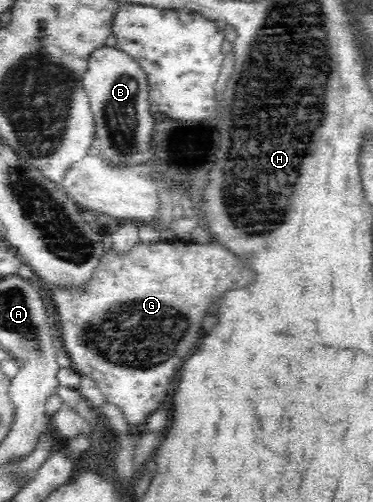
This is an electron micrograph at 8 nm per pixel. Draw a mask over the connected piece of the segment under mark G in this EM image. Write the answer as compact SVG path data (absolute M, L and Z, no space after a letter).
M176 240L169 243L152 242L144 244L138 242L137 246L125 256L118 256L113 249L108 250L102 256L102 261L98 264L97 270L93 273L92 279L79 290L62 290L62 288L49 288L48 291L52 295L54 302L55 313L59 318L59 329L61 331L61 340L63 341L64 349L70 355L72 360L71 368L73 368L79 375L87 375L91 377L95 384L100 388L108 403L114 403L124 413L126 421L131 426L140 425L140 423L147 422L147 418L158 407L164 403L164 397L173 388L174 375L178 374L178 369L182 367L182 363L186 361L186 357L190 355L190 351L196 347L198 339L200 339L200 331L204 325L204 317L208 311L214 309L214 305L222 299L222 295L230 289L238 289L238 287L246 287L254 283L254 271L248 269L232 251L228 251L226 247L218 245L218 243L198 243L194 241L183 242Z

